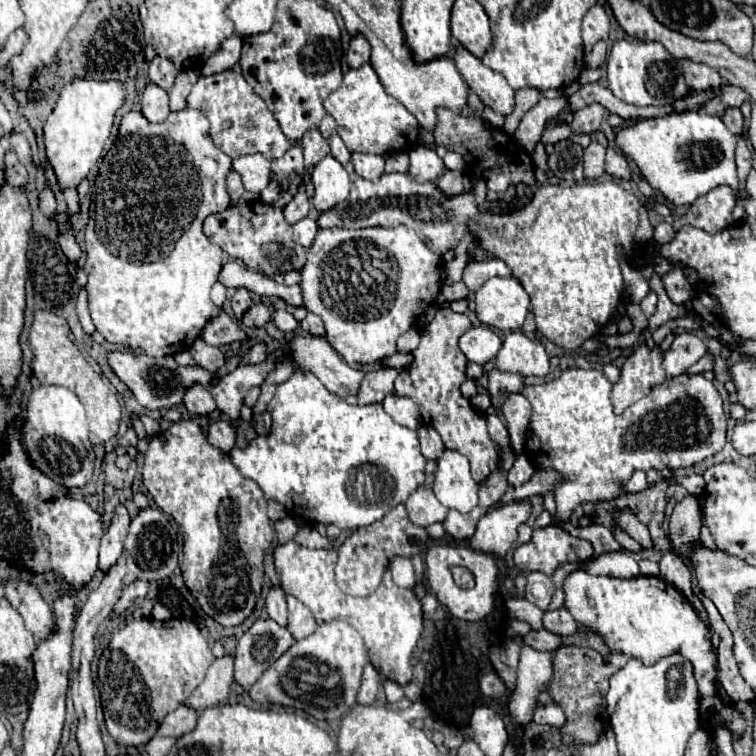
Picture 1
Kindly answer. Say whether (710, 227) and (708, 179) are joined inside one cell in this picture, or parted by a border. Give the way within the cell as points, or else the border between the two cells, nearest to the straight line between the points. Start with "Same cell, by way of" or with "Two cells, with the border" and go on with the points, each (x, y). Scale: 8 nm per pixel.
Two cells, with the border (688, 207), (697, 200), (697, 197), (702, 197), (705, 193), (719, 185), (730, 185), (737, 191)

